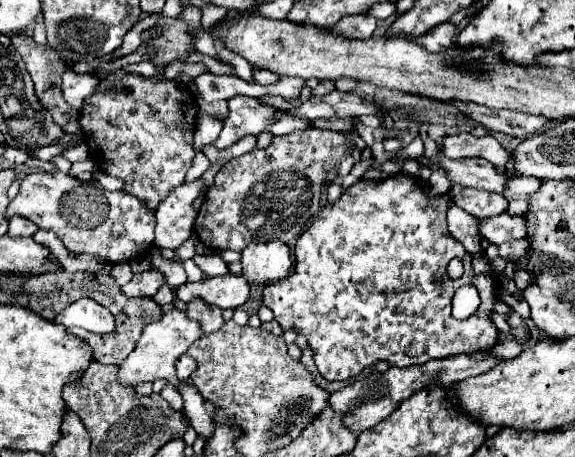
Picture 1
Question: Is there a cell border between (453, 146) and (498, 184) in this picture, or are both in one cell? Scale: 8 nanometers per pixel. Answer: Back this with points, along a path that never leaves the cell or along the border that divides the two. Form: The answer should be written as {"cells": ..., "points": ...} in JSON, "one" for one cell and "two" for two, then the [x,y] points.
{"cells":"two","points":[[443,154],[453,160],[462,159],[462,157],[480,157],[495,165],[499,173],[509,173],[511,176]]}

